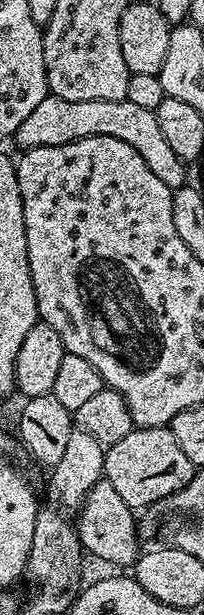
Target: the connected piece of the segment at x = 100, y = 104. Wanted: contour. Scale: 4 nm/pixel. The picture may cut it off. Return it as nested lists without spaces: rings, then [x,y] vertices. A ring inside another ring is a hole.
[[[48,95],[20,123],[16,134],[16,141],[22,144],[23,150],[44,147],[45,145],[63,145],[79,141],[85,137],[111,137],[120,139],[120,143],[128,143],[140,154],[140,159],[148,163],[148,167],[161,179],[170,190],[179,189],[187,184],[187,162],[164,139],[164,131],[160,131],[160,123],[156,119],[154,110],[139,107],[131,101],[109,101],[108,99],[88,99],[88,103],[72,103],[68,99]]]

